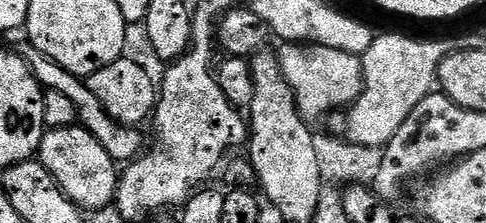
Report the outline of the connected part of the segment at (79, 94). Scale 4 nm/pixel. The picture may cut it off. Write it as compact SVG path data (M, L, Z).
M25 43L23 47L19 49L20 56L28 63L28 69L32 71L36 81L40 83L41 89L57 92L63 94L66 98L70 98L70 102L74 102L76 107L79 127L85 128L90 134L94 134L94 138L98 138L98 142L102 142L102 150L106 150L106 154L110 154L112 160L131 162L141 155L141 129L139 127L119 124L108 113L106 106L102 106L102 102L98 102L98 98L94 98L94 93L88 89L87 83L81 77L70 74L70 70L62 70L62 66L58 66L58 62L54 62L46 54L42 54L42 50L38 50L33 44Z

